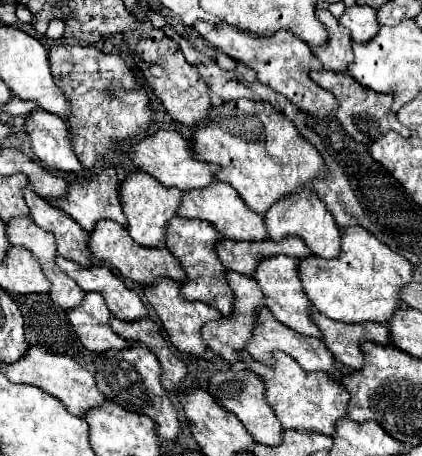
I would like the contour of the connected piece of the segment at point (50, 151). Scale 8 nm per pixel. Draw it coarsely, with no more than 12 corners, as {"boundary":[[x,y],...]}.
{"boundary":[[31,111],[25,133],[49,169],[79,173],[67,123]]}

